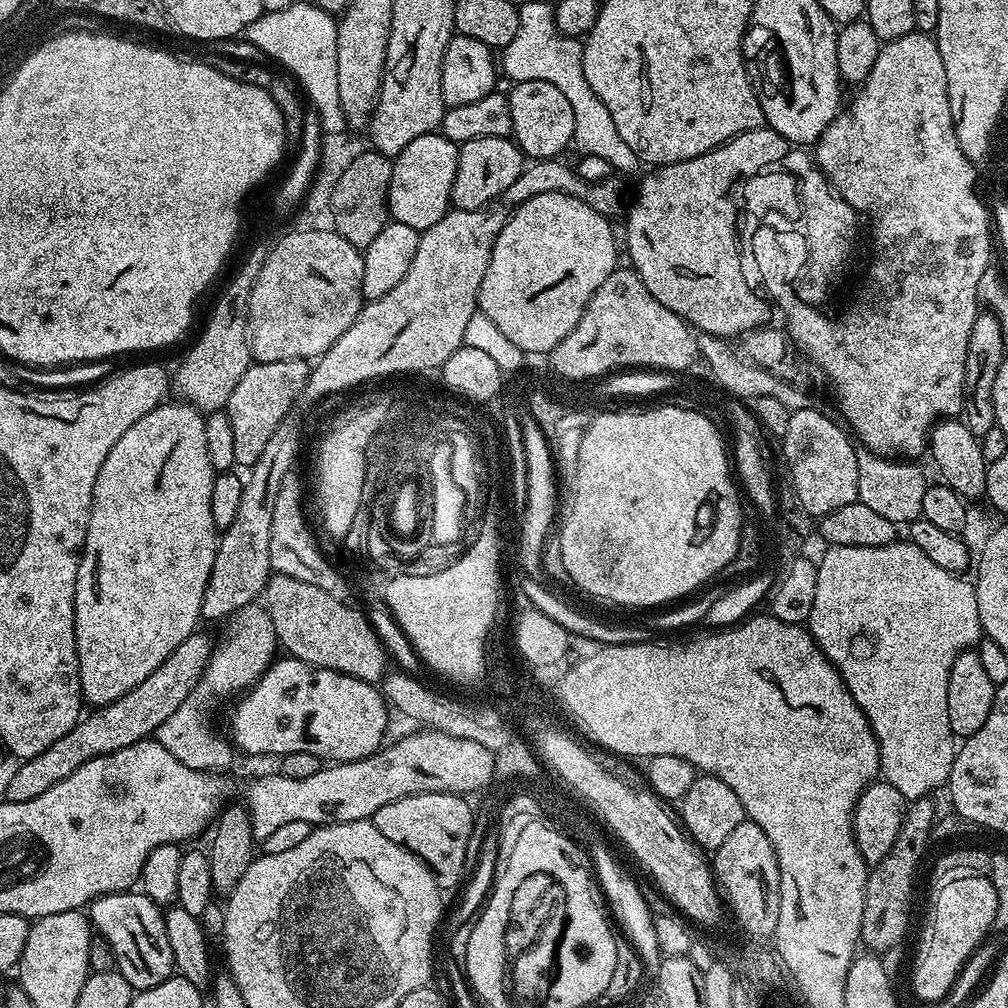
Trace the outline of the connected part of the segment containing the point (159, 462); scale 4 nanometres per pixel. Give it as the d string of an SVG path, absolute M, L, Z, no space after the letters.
M165 402L159 404L150 414L138 418L114 447L106 454L106 462L102 462L102 470L98 470L98 478L94 482L94 494L92 495L92 509L90 510L90 522L84 539L84 551L80 554L80 565L78 566L78 578L74 590L74 634L76 635L76 657L78 658L78 674L80 675L80 687L78 689L81 697L88 700L92 706L109 704L122 694L130 694L138 682L146 682L190 634L197 631L202 617L202 598L206 594L206 586L210 574L214 570L214 558L216 557L216 545L218 543L218 529L214 522L214 513L210 511L210 490L214 490L214 481L217 473L210 462L210 453L206 450L206 416L200 409L192 404L183 402Z

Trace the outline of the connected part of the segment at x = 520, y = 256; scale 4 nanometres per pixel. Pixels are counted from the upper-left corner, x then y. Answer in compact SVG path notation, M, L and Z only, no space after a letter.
M547 192L546 194L538 194L529 200L523 200L513 211L512 217L508 219L506 226L498 234L492 247L492 257L486 266L486 274L482 278L482 286L480 287L479 311L484 312L486 318L491 318L498 325L498 330L502 330L502 334L506 334L506 338L510 338L510 342L514 342L514 346L521 348L525 354L532 354L532 352L551 353L552 348L558 346L558 342L562 342L566 338L566 334L570 334L574 330L574 326L578 326L578 318L582 318L594 290L598 290L598 286L602 286L602 282L606 282L606 278L610 278L610 274L618 266L616 236L608 224L611 224L609 217L598 214L590 206L586 206L586 202L582 202L565 192Z

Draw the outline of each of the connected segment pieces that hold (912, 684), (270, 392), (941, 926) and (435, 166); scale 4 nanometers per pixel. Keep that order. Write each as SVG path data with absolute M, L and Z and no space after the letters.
M904 538L897 539L886 546L838 546L829 547L827 551L828 553L816 564L818 587L814 589L814 607L810 609L810 618L806 622L808 632L822 650L824 657L838 670L854 702L858 702L858 706L864 711L874 730L874 738L878 742L880 751L880 776L890 786L894 786L894 790L901 792L905 801L931 797L933 795L931 792L935 788L943 789L947 785L952 759L956 756L958 747L957 737L953 736L950 730L950 713L946 706L946 690L950 686L950 666L954 666L954 658L958 658L958 654L975 649L982 639L978 598L973 581L955 572L942 570L942 566L930 562L930 558L926 558L926 554L918 550L918 546L914 546Z
M283 360L282 362L253 362L242 374L238 386L234 386L234 394L230 394L227 414L230 426L234 429L234 458L239 467L251 469L254 462L262 455L266 442L278 430L278 422L282 422L293 411L292 403L304 391L304 383L308 381L310 364L307 360Z
M952 874L936 885L937 888L932 892L932 905L928 908L928 925L921 930L920 941L916 944L916 961L912 964L912 988L920 1000L940 1002L954 986L972 953L985 943L984 935L993 931L998 894L994 894L994 886L987 875Z
M439 131L427 132L418 138L414 138L414 142L410 142L410 146L403 148L392 160L392 177L388 187L389 217L410 226L418 233L425 232L427 228L434 226L434 222L438 222L450 211L452 187L454 186L459 157L458 145L453 140L447 140Z

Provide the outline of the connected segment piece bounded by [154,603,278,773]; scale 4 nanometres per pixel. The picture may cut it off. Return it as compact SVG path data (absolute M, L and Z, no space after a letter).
M259 603L247 604L234 613L227 624L228 633L215 641L212 656L196 684L196 691L186 698L186 702L182 702L182 706L178 706L178 710L174 710L174 714L170 714L170 718L166 718L166 722L162 722L154 734L158 743L166 746L166 750L170 750L170 754L174 754L182 766L188 766L194 771L219 773L231 762L234 753L233 745L225 737L224 741L222 737L215 736L208 725L208 716L204 713L208 700L215 696L235 697L251 688L278 656L277 638L266 607Z

